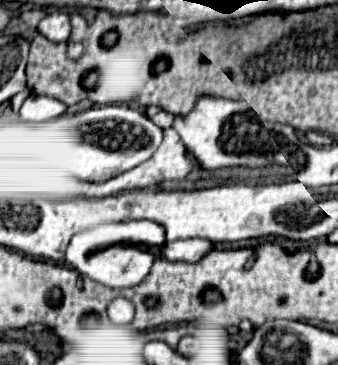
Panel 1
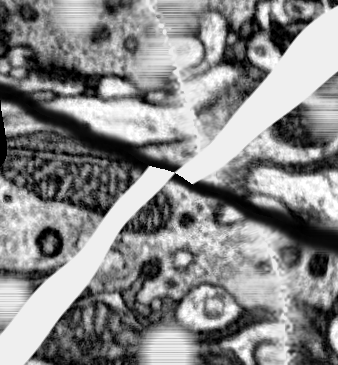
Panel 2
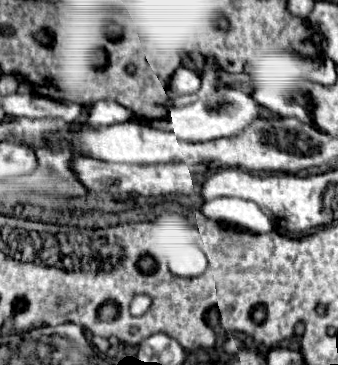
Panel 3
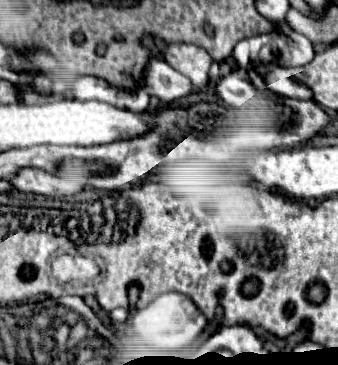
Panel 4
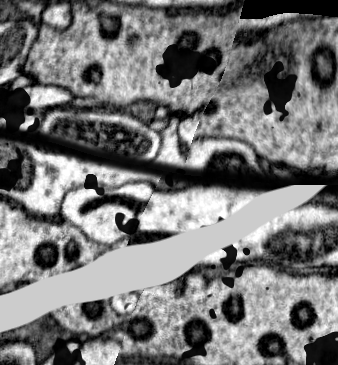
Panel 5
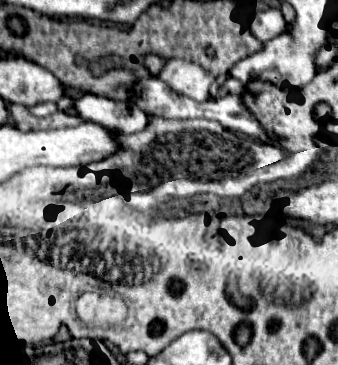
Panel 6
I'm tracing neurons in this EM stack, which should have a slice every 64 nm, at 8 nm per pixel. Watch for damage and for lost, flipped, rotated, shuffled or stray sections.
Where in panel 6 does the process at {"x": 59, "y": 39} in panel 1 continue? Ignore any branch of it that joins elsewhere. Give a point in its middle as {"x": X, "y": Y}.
{"x": 265, "y": 25}

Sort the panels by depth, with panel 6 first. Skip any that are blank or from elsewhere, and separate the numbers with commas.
6, 4, 2, 3, 5, 1

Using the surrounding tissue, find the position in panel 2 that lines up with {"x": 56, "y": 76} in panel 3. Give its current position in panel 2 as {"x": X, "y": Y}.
{"x": 53, "y": 56}

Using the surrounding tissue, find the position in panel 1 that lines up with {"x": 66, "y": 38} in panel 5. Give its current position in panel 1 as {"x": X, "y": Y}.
{"x": 63, "y": 49}

